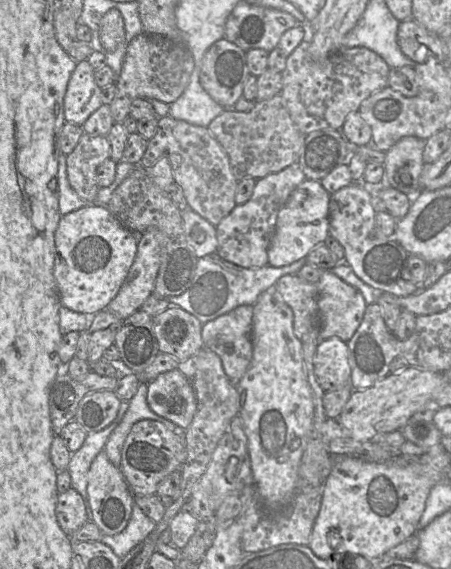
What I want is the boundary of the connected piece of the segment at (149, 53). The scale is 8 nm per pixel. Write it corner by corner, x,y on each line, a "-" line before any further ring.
145,32
135,36
128,44
115,85
116,94
109,104
115,123
122,123
127,118
133,100
155,99
166,104
176,101
187,87
194,69
194,59
181,41

